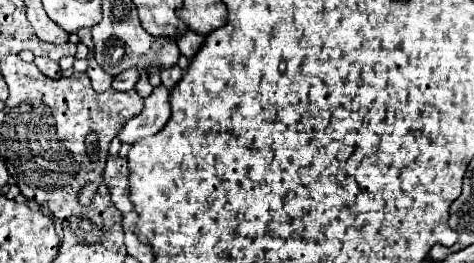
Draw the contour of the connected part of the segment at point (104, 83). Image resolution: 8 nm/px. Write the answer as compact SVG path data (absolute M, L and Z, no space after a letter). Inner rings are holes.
M93 55L87 59L87 63L89 63L89 67L87 67L87 75L89 75L91 83L93 83L93 89L95 89L97 93L107 91L107 89L111 87L111 83L113 83L113 77L111 77L109 73L105 73L105 71L97 65L97 61L93 59Z

